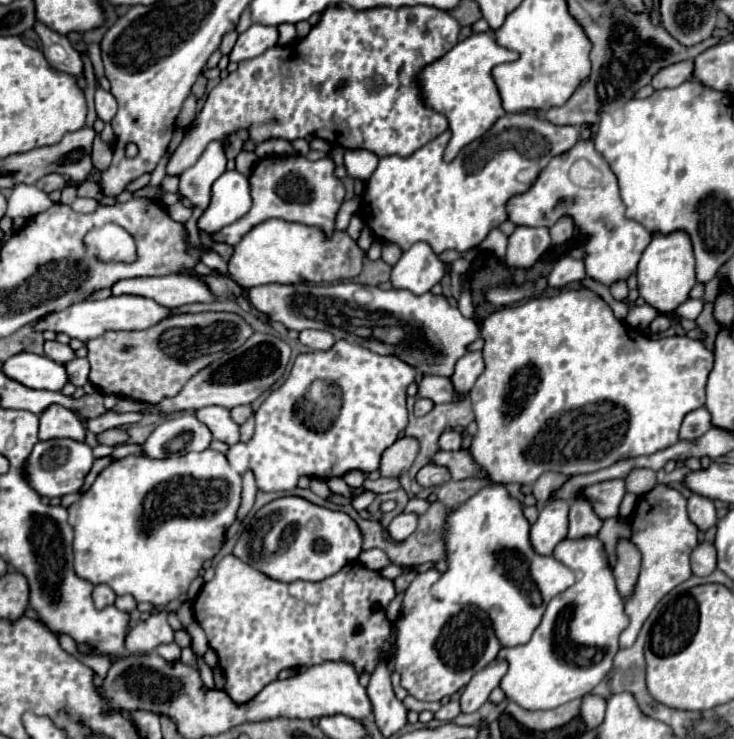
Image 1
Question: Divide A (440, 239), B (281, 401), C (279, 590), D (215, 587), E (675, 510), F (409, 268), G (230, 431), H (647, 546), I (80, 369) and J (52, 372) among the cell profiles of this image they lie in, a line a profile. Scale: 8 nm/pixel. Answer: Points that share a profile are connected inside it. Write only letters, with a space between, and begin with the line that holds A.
A
B
C D
E H
F
G
I
J

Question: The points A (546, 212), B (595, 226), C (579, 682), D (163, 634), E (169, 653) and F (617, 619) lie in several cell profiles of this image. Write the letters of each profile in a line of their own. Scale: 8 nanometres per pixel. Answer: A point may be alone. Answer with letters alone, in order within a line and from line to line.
A B
C F
D
E

